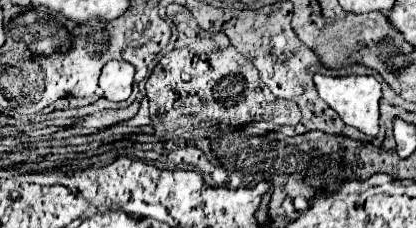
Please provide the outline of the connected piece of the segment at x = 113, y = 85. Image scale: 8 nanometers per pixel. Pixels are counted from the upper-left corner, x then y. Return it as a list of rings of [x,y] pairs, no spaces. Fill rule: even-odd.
[[[109,61],[99,77],[99,87],[109,101],[125,101],[133,89],[135,67],[127,61]]]

